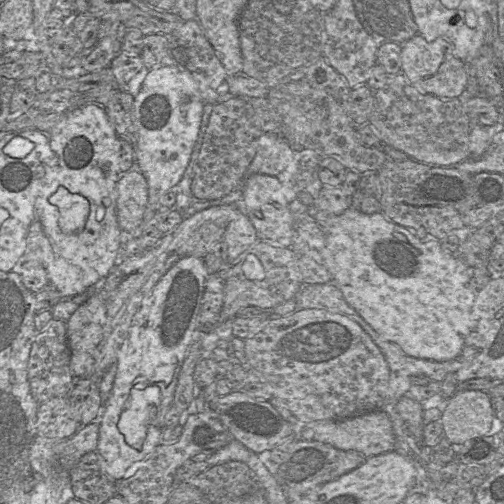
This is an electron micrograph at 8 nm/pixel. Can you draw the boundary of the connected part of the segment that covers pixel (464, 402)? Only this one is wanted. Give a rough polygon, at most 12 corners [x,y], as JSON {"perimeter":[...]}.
{"perimeter":[[456,391],[441,412],[451,445],[489,436],[491,398]]}

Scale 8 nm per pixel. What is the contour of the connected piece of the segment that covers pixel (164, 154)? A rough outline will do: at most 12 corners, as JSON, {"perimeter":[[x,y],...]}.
{"perimeter":[[178,65],[134,97],[135,166],[148,208],[179,183],[204,104]]}

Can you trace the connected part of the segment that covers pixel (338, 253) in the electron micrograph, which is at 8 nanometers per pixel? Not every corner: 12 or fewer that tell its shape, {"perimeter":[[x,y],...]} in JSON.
{"perimeter":[[311,211],[332,282],[416,359],[461,354],[471,268],[423,229]]}

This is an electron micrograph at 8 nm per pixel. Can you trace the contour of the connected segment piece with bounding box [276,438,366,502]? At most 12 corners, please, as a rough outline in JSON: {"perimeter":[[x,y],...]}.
{"perimeter":[[297,438],[277,468],[290,502],[358,468],[355,451]]}

